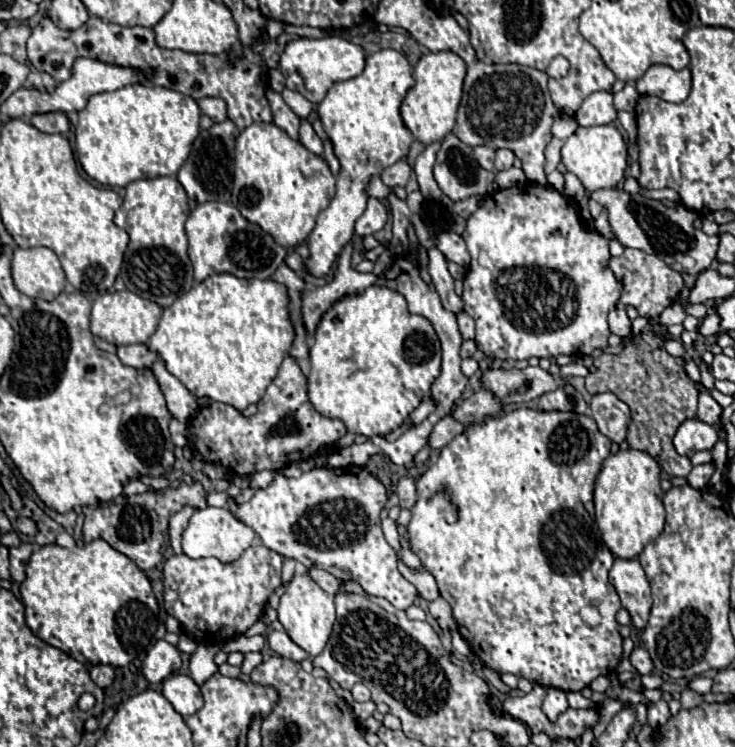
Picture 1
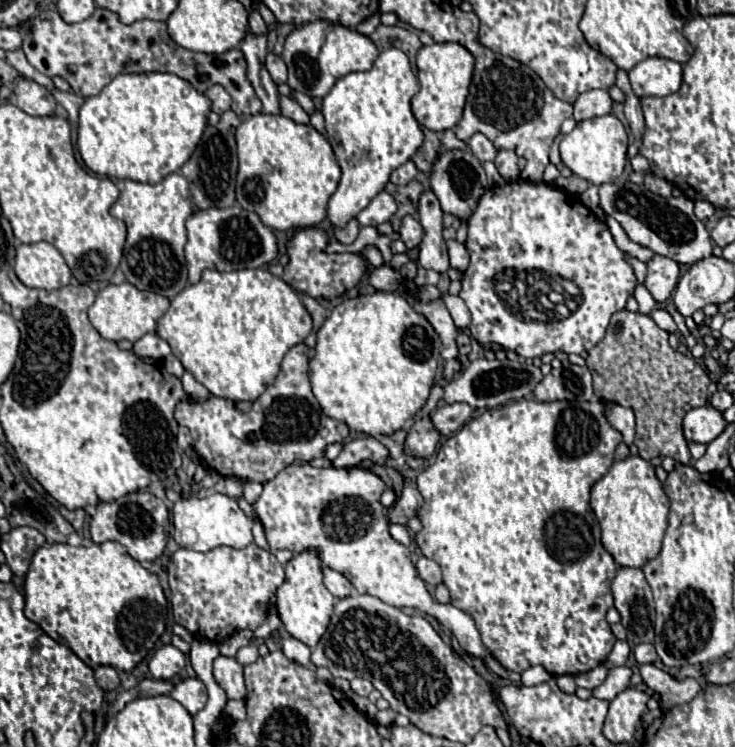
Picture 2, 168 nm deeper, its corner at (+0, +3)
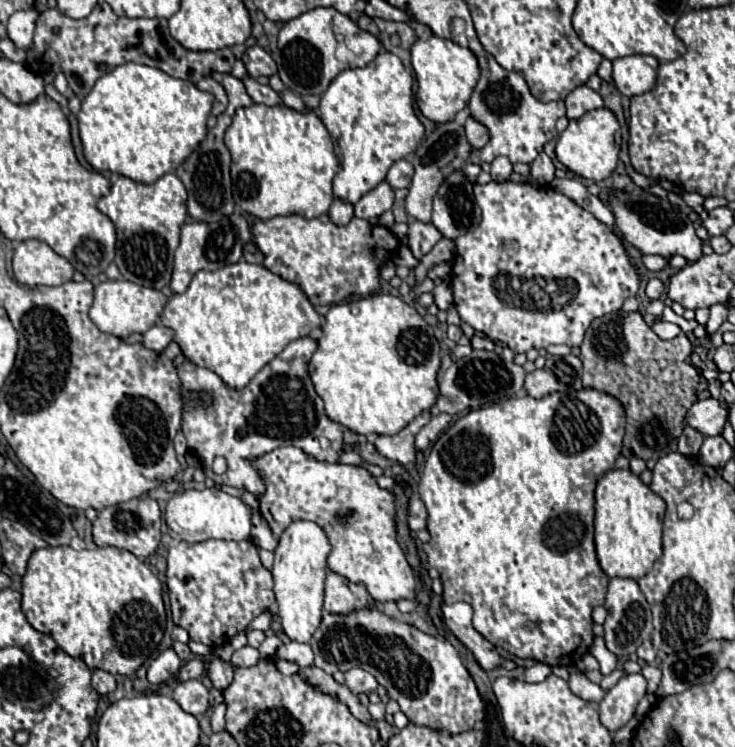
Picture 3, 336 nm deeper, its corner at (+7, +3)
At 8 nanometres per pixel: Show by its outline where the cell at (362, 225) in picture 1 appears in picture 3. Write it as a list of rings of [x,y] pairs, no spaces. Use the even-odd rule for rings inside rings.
[[[388,182],[378,184],[374,190],[364,194],[356,204],[354,204],[354,216],[362,220],[372,220],[384,214],[386,210],[392,208],[394,202],[394,192],[388,186]]]

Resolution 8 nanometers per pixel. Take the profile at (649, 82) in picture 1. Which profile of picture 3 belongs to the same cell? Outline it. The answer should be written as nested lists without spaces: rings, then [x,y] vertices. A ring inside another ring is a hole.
[[[626,56],[612,62],[612,78],[622,96],[632,98],[636,94],[650,92],[658,80],[660,62],[654,56]]]

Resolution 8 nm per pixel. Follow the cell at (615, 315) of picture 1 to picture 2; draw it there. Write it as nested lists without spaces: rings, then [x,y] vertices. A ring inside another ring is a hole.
[[[619,310],[611,316],[609,324],[631,324],[631,332],[609,326],[605,338],[587,352],[587,368],[593,374],[595,396],[635,412],[635,446],[643,460],[671,456],[675,462],[691,464],[681,422],[691,408],[707,404],[709,372],[695,362],[691,354],[681,354],[671,348],[669,334],[661,330],[651,316]]]

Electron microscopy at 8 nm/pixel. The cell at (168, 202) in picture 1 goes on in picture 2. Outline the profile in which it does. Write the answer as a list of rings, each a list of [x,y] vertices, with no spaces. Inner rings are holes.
[[[169,174],[157,184],[125,180],[125,188],[109,210],[127,226],[127,242],[121,258],[125,280],[139,290],[151,290],[165,298],[175,298],[187,286],[187,266],[183,248],[187,242],[185,220],[193,214],[189,182],[181,174]]]

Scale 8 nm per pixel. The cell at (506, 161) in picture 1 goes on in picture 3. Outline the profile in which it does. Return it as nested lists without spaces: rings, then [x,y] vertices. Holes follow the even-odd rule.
[[[498,156],[490,166],[492,166],[490,174],[494,182],[506,182],[512,174],[512,162],[506,156]]]

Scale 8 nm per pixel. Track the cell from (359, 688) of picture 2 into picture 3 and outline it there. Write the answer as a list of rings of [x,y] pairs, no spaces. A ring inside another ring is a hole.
[[[348,670],[346,672],[346,682],[344,682],[350,692],[354,694],[364,694],[364,692],[372,692],[376,688],[376,680],[372,678],[372,674],[364,672],[364,670]]]

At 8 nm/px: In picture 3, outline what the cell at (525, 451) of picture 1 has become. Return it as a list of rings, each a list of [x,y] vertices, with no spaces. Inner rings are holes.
[[[580,390],[574,392],[574,398],[570,394],[548,394],[540,400],[532,396],[524,398],[510,398],[500,404],[492,404],[488,408],[472,410],[466,416],[462,416],[458,422],[454,422],[444,436],[436,440],[432,446],[432,452],[426,460],[418,492],[422,502],[428,510],[428,522],[426,528],[430,532],[430,542],[424,544],[424,552],[428,556],[428,564],[440,572],[440,580],[444,584],[444,602],[468,602],[474,608],[474,628],[494,646],[504,648],[512,656],[524,658],[524,660],[536,660],[548,666],[574,666],[578,660],[592,648],[594,642],[594,620],[592,610],[598,604],[604,604],[606,596],[606,584],[608,576],[598,564],[596,548],[594,548],[594,488],[598,478],[610,470],[620,454],[622,438],[624,438],[624,408],[622,404],[612,398],[610,394],[600,394],[598,390]]]

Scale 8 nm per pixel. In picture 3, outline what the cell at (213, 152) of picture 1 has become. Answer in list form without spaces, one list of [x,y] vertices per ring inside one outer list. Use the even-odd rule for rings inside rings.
[[[212,72],[210,75],[222,84],[227,96],[228,106],[220,116],[218,124],[208,130],[206,138],[200,142],[200,146],[190,154],[188,160],[184,160],[176,168],[176,176],[182,180],[182,184],[188,190],[188,214],[194,220],[204,222],[216,222],[216,218],[224,218],[234,212],[234,200],[232,200],[232,182],[230,182],[230,154],[224,146],[224,132],[232,122],[232,116],[238,108],[249,107],[253,101],[247,94],[243,82],[231,74]]]

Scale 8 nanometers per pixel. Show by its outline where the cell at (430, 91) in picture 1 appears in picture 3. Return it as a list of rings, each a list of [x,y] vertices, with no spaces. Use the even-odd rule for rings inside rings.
[[[432,36],[426,42],[422,40],[414,42],[412,68],[416,72],[416,82],[418,82],[416,104],[420,112],[436,124],[454,120],[454,116],[468,104],[472,88],[476,86],[478,76],[480,76],[476,56],[468,48],[462,48],[454,44],[452,40],[444,40],[436,36]]]

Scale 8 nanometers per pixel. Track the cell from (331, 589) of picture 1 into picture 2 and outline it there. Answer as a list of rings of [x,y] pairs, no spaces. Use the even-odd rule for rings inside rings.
[[[323,568],[323,576],[325,576],[325,586],[327,586],[327,590],[335,596],[335,598],[345,598],[345,596],[349,596],[353,590],[353,586],[351,586],[351,582],[343,576],[343,574],[339,574],[339,572],[335,572],[335,570],[331,570],[331,568]]]

